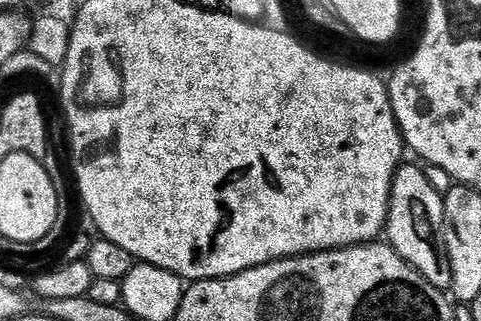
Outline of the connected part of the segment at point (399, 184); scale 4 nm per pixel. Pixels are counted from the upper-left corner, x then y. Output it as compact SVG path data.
M401 165L392 182L392 200L388 206L387 242L432 287L447 292L452 285L452 270L444 252L444 196L426 181L424 167Z

